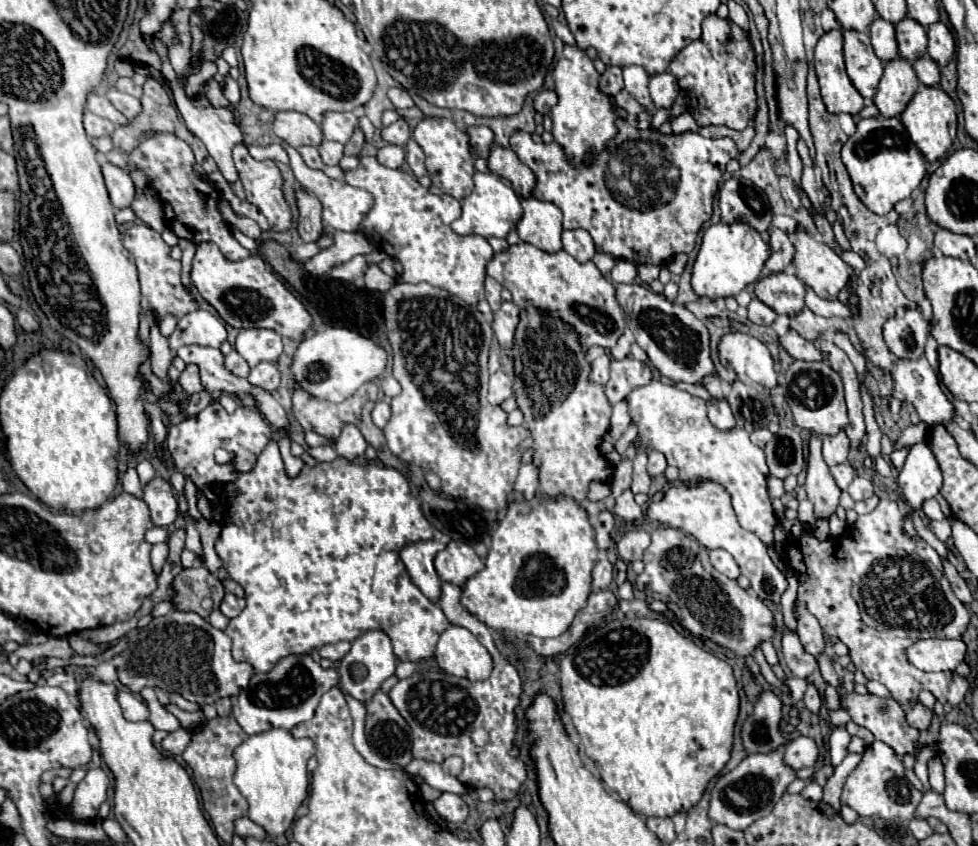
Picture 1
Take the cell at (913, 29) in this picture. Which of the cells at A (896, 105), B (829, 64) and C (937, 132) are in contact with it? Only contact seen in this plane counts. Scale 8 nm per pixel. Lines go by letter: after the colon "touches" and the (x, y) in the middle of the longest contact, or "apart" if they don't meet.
A: touches (904, 59)
B: apart
C: apart

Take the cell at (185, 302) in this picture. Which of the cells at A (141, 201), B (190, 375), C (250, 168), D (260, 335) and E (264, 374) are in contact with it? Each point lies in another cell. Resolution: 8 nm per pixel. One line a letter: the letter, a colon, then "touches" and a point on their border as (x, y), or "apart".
A: touches (149, 226)
B: apart
C: apart
D: apart
E: apart

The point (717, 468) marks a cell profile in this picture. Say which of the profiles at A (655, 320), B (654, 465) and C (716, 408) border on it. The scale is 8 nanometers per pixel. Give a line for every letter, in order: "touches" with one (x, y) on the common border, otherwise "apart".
A: touches (667, 381)
B: touches (660, 453)
C: touches (713, 424)

